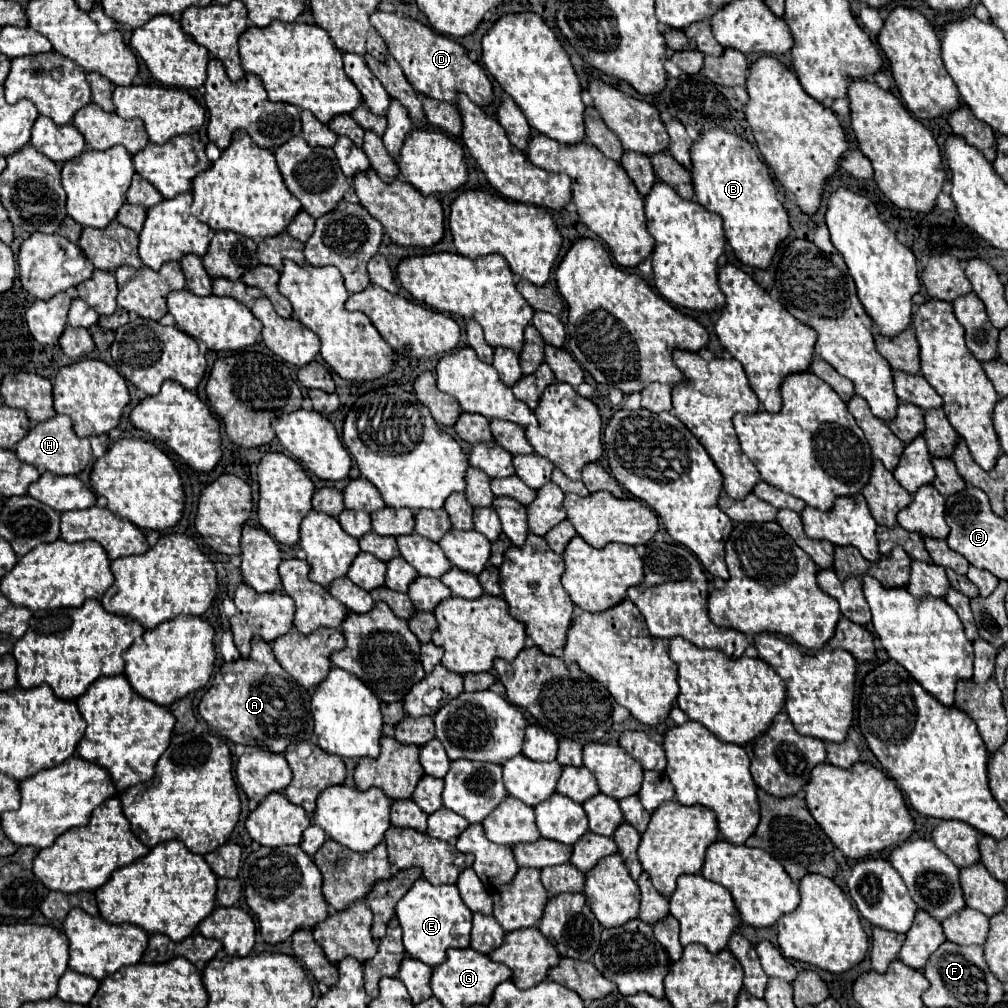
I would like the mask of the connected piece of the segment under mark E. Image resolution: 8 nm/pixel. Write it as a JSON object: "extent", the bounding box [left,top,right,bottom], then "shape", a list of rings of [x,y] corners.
{"extent":[396,878,472,966],"shape":[[[418,878],[396,904],[396,918],[400,920],[406,952],[428,966],[444,962],[448,948],[468,948],[470,944],[472,912],[462,902],[454,884],[432,886],[428,880]]]}

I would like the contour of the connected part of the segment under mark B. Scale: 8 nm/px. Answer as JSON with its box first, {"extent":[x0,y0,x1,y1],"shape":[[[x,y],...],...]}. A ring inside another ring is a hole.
{"extent":[690,126,790,268],"shape":[[[720,126],[702,130],[700,138],[690,146],[690,160],[696,200],[710,212],[722,216],[726,240],[738,260],[754,268],[766,268],[776,246],[790,232],[786,208],[776,198],[776,186],[766,162],[746,138],[736,132],[726,132]]]}

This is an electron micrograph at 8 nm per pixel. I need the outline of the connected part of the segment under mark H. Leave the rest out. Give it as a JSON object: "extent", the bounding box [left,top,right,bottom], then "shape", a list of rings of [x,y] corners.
{"extent":[14,414,92,476],"shape":[[[56,414],[56,416],[52,416],[52,420],[38,422],[36,426],[32,426],[30,432],[16,444],[14,454],[24,464],[32,464],[38,470],[48,470],[48,472],[60,474],[60,476],[78,474],[92,460],[92,448],[90,448],[88,438],[76,436],[72,430],[72,420],[62,414]]]}

